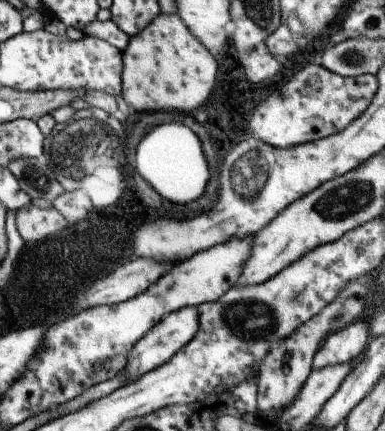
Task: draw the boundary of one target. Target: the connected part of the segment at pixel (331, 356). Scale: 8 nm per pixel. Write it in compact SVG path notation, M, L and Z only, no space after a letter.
M351 322L342 330L327 335L312 357L312 369L356 361L368 344L368 331L363 323Z

